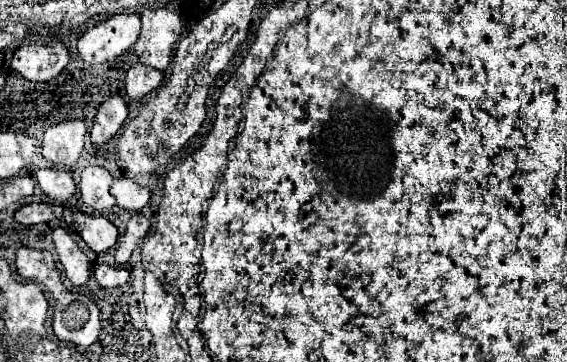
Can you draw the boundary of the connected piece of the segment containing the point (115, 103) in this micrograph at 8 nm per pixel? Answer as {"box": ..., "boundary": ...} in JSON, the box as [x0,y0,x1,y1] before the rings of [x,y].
{"box":[91,95,129,143],"boundary":[[[113,95],[105,99],[97,109],[97,115],[93,121],[93,129],[91,129],[93,143],[107,143],[109,139],[113,139],[113,135],[125,123],[127,115],[129,115],[129,107],[123,97]]]}

